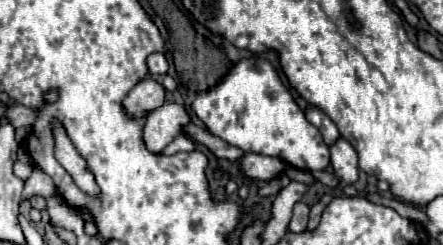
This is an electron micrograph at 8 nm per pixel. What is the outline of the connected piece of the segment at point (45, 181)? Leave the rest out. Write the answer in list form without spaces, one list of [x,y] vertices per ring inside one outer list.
[[[34,168],[32,176],[26,180],[26,186],[24,186],[24,192],[22,192],[22,200],[30,200],[36,194],[52,196],[54,192],[56,192],[56,186],[54,186],[52,178],[48,174],[44,174],[42,170]]]

